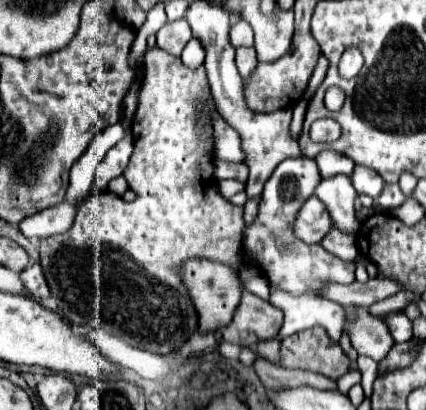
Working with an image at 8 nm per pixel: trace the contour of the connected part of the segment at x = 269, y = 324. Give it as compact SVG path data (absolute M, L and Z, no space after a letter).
M246 291L242 297L242 305L238 305L234 313L234 321L214 335L218 343L228 341L240 347L256 345L260 341L274 339L278 335L278 329L282 327L282 321L284 313L280 309Z

